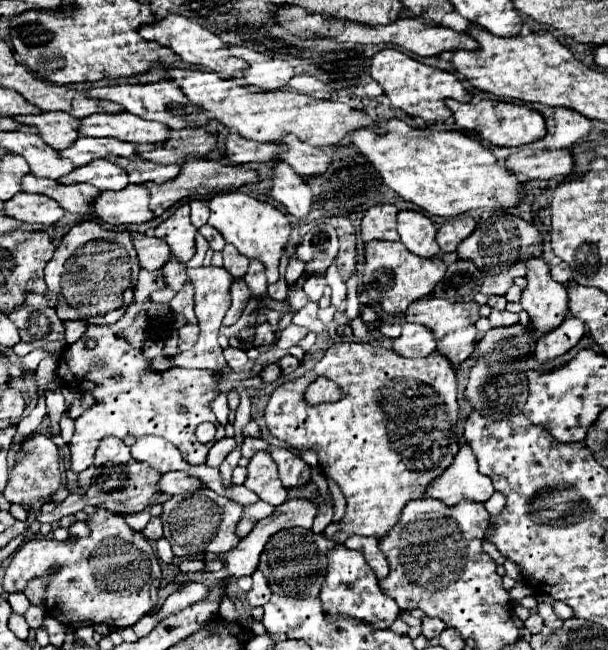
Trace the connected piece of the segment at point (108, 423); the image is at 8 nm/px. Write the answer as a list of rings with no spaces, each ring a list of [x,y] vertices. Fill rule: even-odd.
[[[142,268],[138,284],[134,288],[134,304],[128,306],[124,318],[112,326],[88,324],[88,330],[82,336],[82,340],[78,340],[76,344],[68,346],[62,352],[58,376],[64,380],[68,388],[76,392],[92,392],[96,398],[96,404],[90,410],[86,410],[80,418],[76,418],[76,432],[70,442],[70,470],[76,474],[92,466],[96,446],[104,436],[138,438],[138,436],[156,434],[170,440],[182,452],[182,458],[188,464],[204,464],[206,454],[210,450],[208,444],[200,444],[194,436],[194,430],[198,424],[212,422],[216,426],[216,438],[212,440],[212,444],[224,436],[224,428],[220,426],[214,412],[210,410],[210,402],[218,396],[216,376],[212,370],[170,368],[164,372],[152,372],[148,368],[150,360],[140,350],[132,348],[126,340],[116,336],[118,330],[134,322],[136,314],[140,314],[142,310],[148,310],[154,304],[150,300],[150,294],[164,288],[166,288],[166,282],[164,282],[162,270],[148,272]],[[86,338],[96,340],[94,350],[88,350],[84,346]]]

